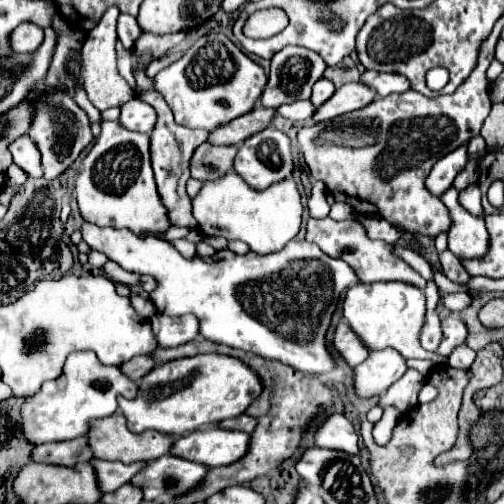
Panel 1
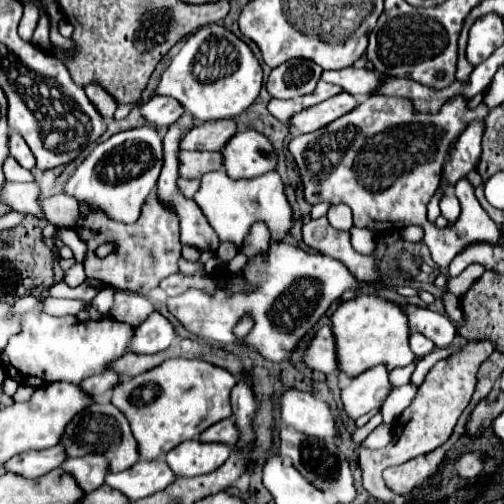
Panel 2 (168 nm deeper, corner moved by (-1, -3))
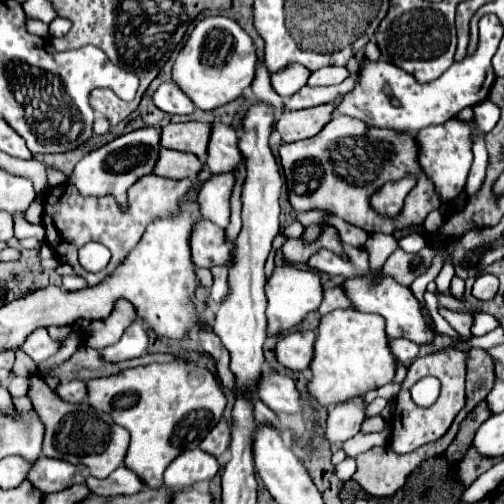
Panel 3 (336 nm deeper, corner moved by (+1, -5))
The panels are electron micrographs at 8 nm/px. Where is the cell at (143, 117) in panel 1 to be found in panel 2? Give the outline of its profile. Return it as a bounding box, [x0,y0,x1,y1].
[141,96,185,128]

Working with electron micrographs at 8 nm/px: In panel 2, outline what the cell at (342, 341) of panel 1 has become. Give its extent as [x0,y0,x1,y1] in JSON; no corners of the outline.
[305,326,339,374]

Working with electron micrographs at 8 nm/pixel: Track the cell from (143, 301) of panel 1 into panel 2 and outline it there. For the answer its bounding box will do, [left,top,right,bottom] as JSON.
[111,292,155,328]

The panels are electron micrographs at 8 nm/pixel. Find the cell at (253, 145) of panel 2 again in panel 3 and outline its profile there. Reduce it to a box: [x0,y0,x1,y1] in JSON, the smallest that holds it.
[207,122,243,174]

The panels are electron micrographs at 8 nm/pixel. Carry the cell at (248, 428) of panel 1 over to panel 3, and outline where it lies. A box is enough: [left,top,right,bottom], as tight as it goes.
[199,420,231,458]

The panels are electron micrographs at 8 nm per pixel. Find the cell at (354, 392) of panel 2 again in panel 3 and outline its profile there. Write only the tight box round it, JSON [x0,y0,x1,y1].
[325,398,365,444]

